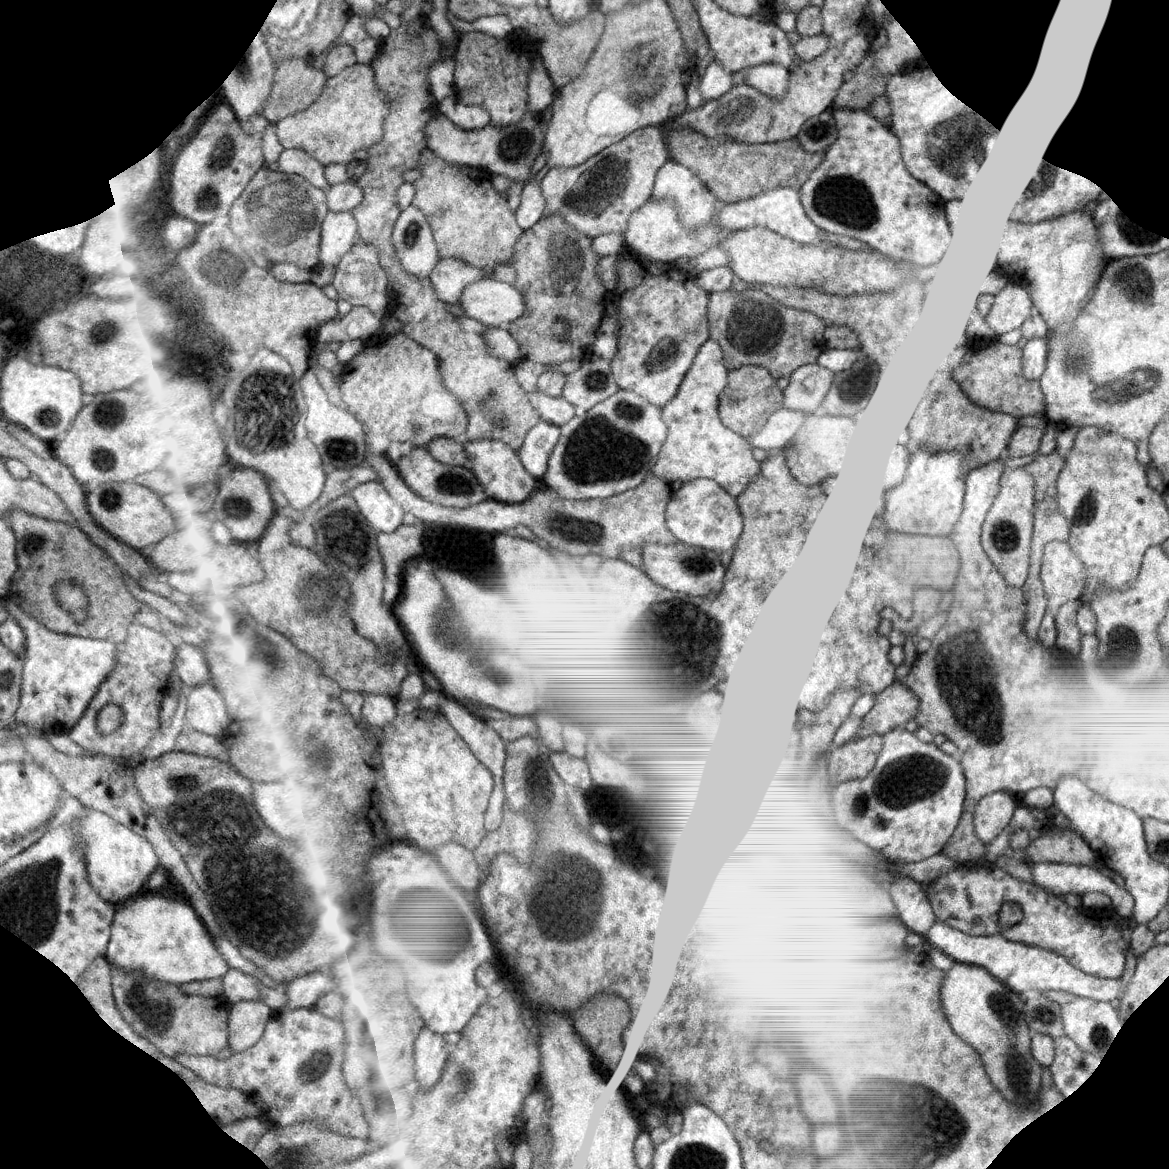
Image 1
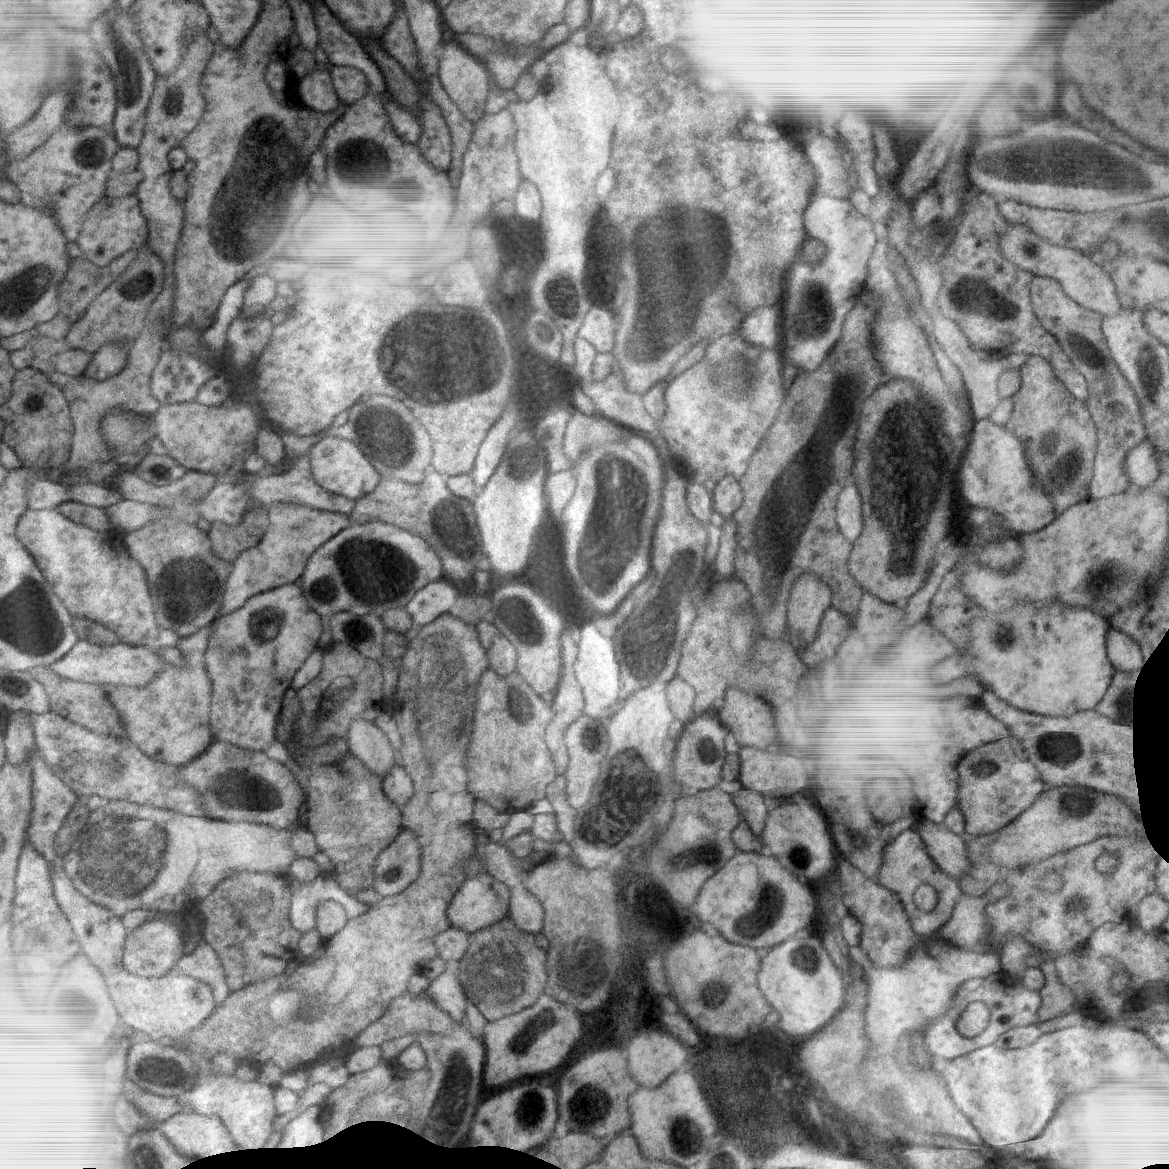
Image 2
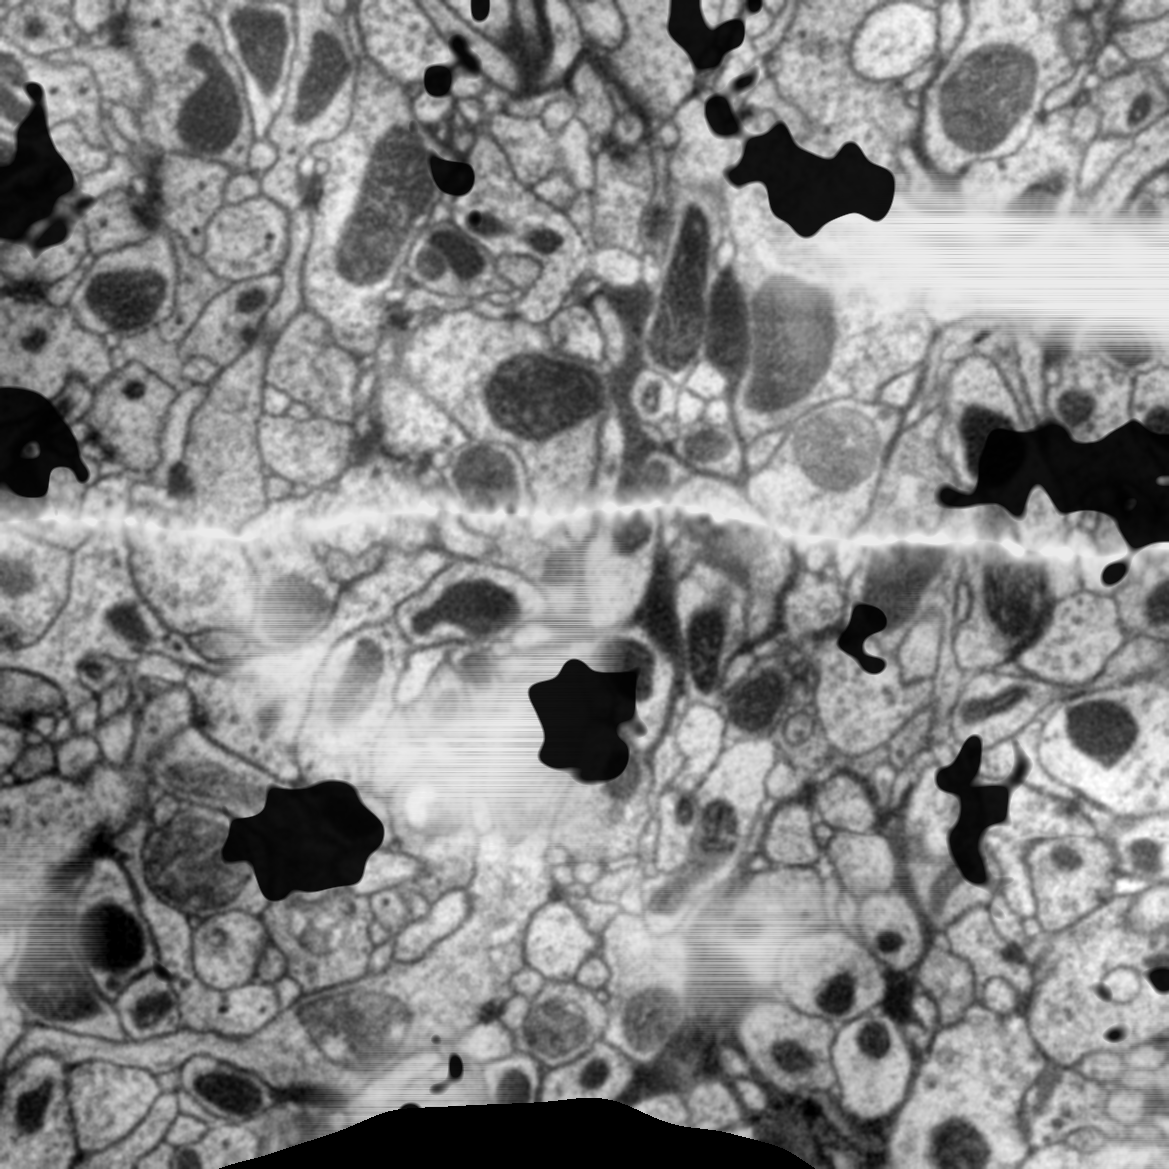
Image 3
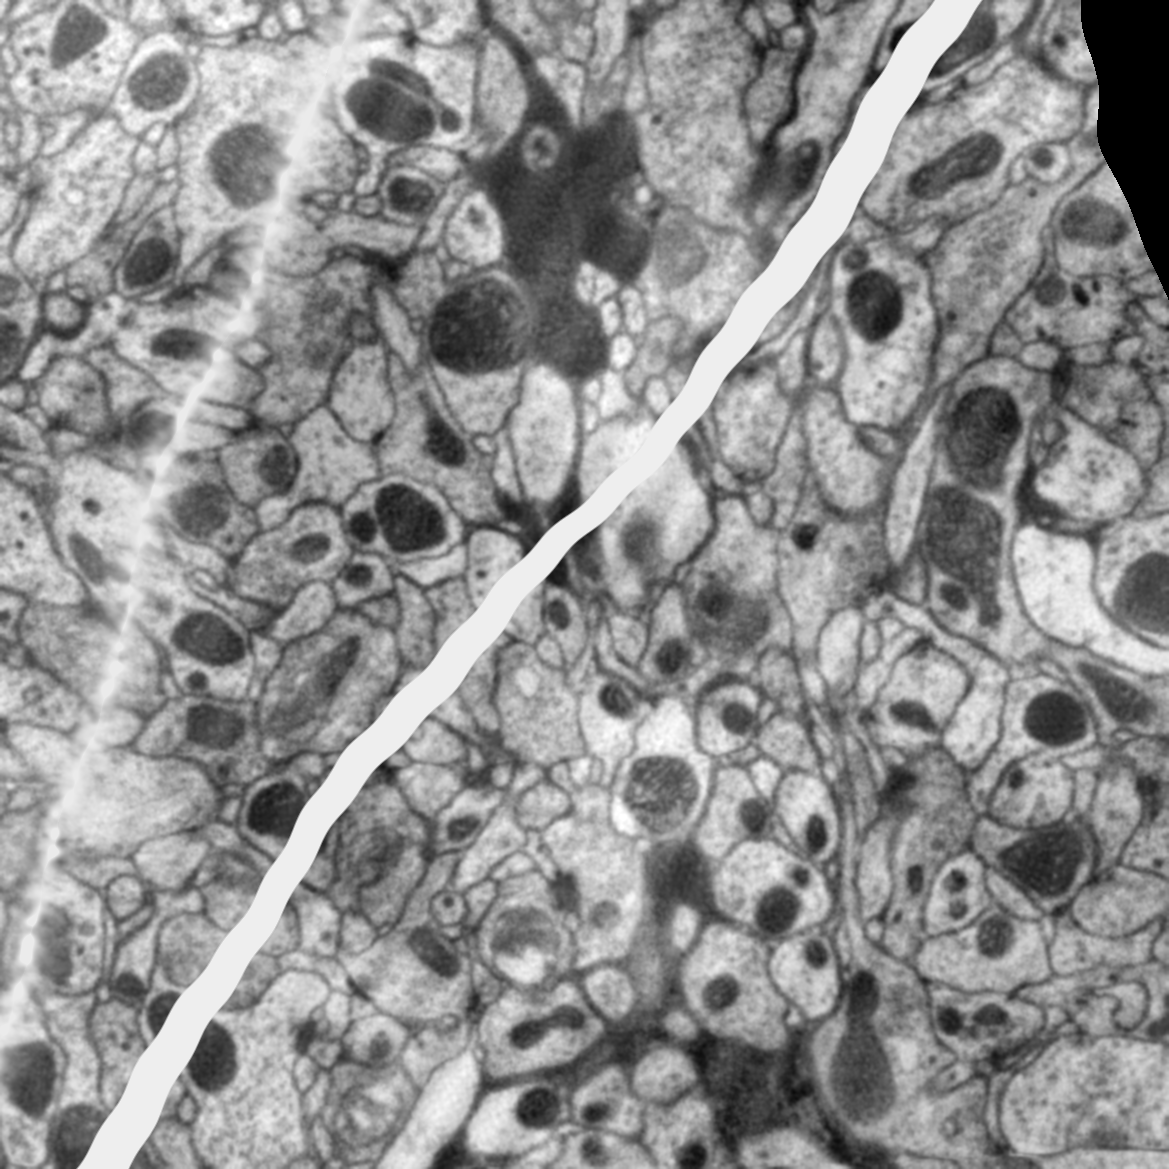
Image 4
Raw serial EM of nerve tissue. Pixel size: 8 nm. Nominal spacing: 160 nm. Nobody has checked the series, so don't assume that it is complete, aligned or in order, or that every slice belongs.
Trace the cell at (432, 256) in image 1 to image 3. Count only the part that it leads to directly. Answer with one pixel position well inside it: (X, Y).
(416, 938)

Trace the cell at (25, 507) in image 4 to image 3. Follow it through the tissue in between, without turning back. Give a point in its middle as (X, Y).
(105, 615)

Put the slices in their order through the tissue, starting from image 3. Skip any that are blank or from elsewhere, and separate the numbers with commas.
3, 2, 1, 4

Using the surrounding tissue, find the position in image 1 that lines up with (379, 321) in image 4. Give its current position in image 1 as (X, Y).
(738, 587)

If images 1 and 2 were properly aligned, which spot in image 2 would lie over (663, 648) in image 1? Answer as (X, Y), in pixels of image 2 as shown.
(449, 369)

